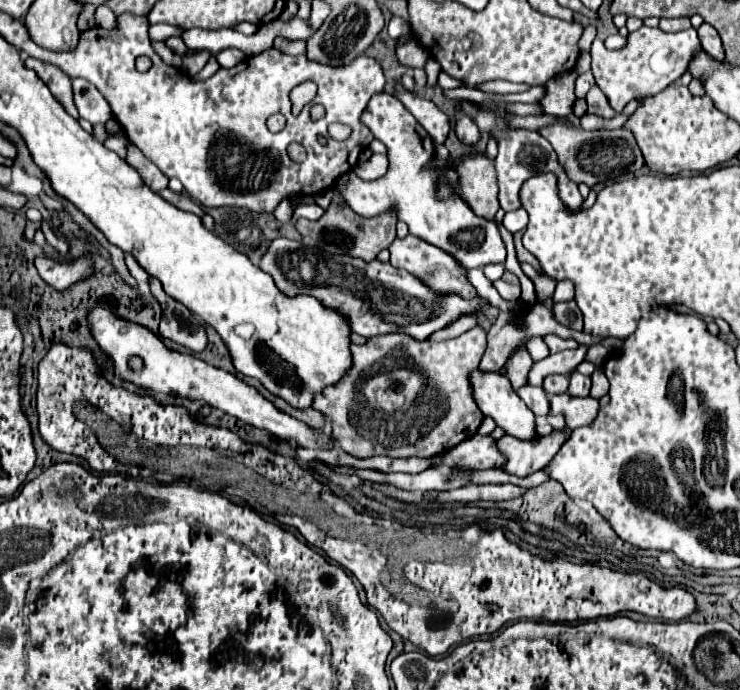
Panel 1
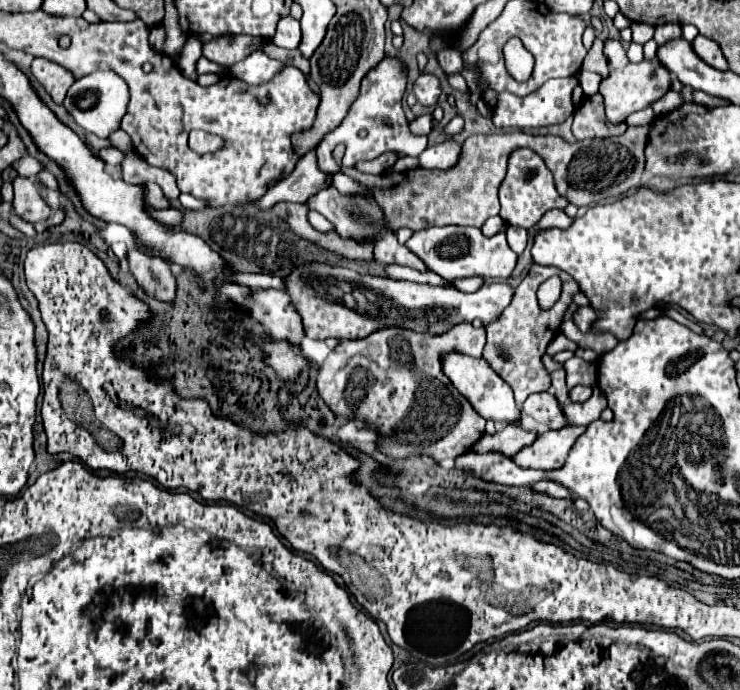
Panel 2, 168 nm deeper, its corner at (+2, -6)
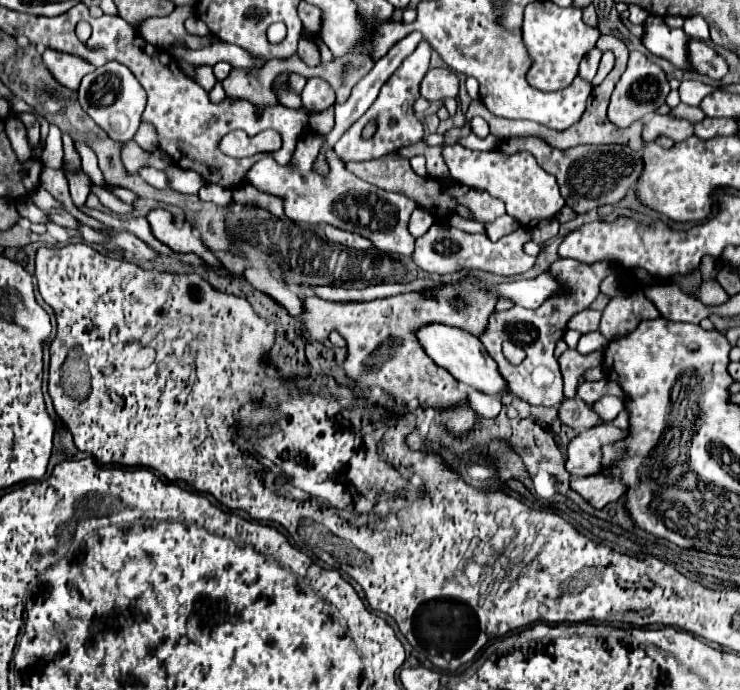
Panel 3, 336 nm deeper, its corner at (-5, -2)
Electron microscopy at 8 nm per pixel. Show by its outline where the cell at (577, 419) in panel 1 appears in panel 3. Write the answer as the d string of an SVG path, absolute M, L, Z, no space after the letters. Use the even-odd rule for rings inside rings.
M602 397L602 401L594 403L592 409L604 419L604 421L614 421L616 415L624 409L624 403L618 401L618 397Z

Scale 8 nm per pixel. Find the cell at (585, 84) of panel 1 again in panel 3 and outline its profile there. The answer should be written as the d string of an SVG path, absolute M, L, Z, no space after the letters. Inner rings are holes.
M606 51L606 53L602 55L602 61L600 61L600 67L598 67L598 73L596 73L592 85L594 85L594 87L600 85L600 83L604 81L604 77L612 71L612 67L614 67L614 55L612 55L610 51Z

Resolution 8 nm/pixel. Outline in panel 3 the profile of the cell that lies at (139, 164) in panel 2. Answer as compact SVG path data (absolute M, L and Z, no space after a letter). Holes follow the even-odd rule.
M178 165L166 169L166 175L170 179L170 187L178 193L194 193L196 195L206 185L206 181L200 175L196 175L194 171L186 171Z

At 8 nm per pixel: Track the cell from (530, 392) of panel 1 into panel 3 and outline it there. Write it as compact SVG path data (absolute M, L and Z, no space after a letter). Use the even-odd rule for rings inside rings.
M566 399L560 405L560 417L562 417L564 425L568 425L568 427L572 427L576 431L592 429L592 427L604 423L598 417L598 413L594 413L592 407L588 403L584 403L582 399Z

